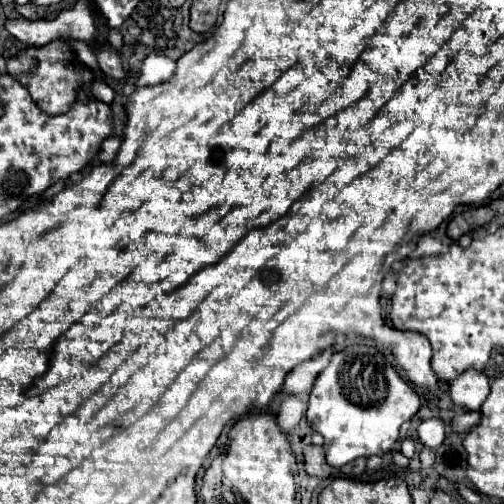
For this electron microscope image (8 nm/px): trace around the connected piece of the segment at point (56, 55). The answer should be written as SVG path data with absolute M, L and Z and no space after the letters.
M52 40L42 48L26 48L22 54L10 58L6 66L8 74L12 74L20 84L26 84L32 100L46 114L66 114L76 102L80 84L88 80L86 68L62 40Z

